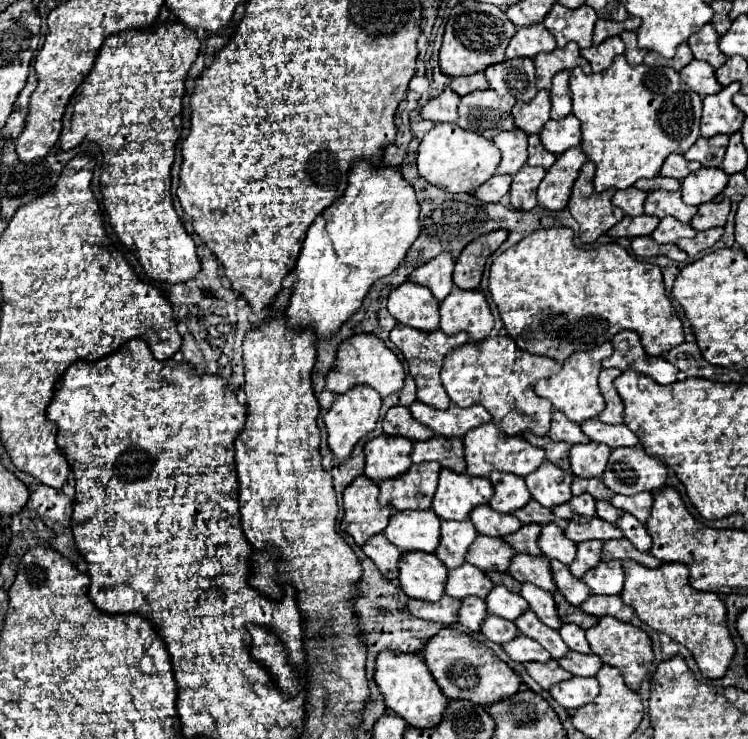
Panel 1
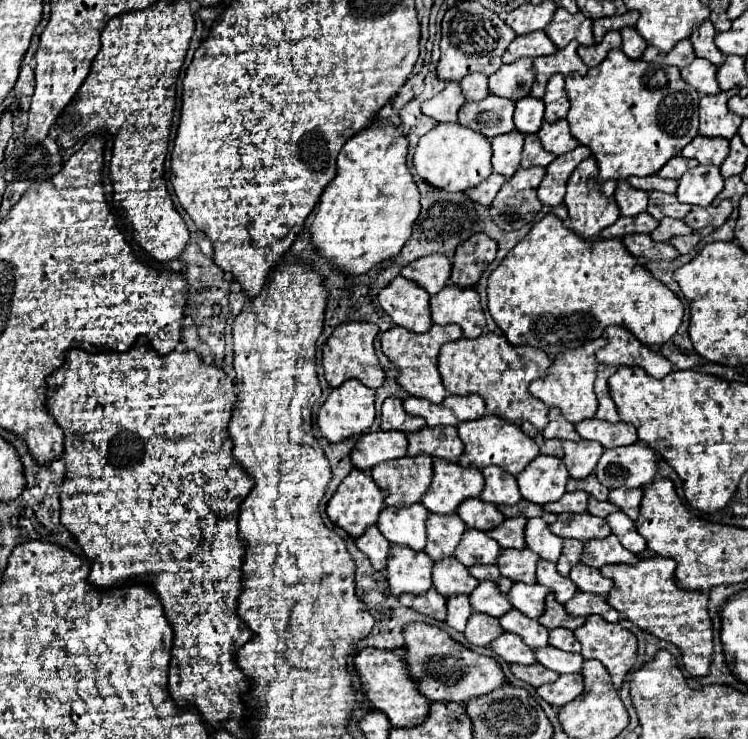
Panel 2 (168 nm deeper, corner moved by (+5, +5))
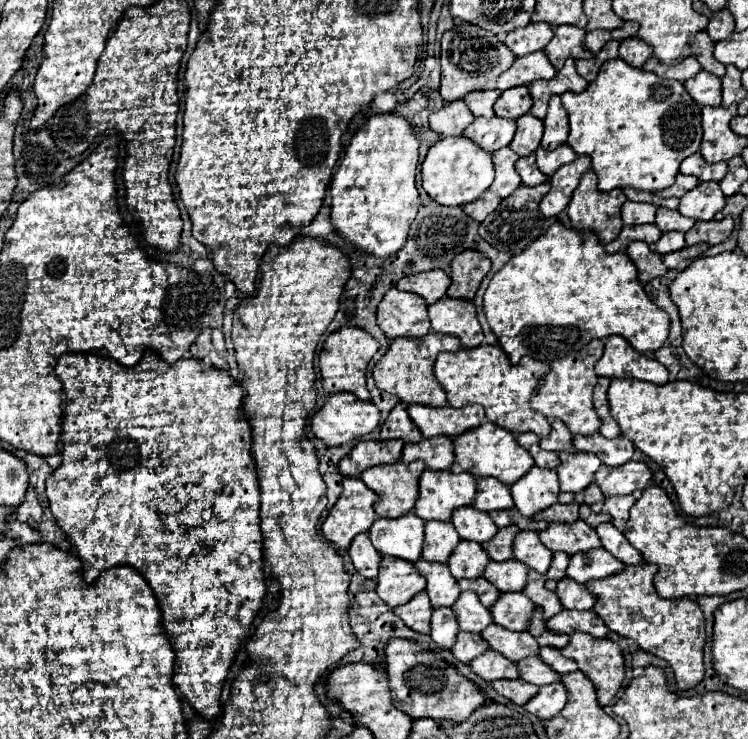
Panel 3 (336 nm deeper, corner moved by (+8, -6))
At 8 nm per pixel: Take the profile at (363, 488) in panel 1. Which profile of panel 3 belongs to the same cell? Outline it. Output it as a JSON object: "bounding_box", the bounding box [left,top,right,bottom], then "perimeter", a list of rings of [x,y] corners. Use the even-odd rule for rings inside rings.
{"bounding_box":[322,478,378,550],"perimeter":[[[344,478],[342,486],[344,490],[338,502],[322,524],[322,534],[328,542],[346,550],[350,542],[376,520],[374,502],[378,496],[360,478]]]}

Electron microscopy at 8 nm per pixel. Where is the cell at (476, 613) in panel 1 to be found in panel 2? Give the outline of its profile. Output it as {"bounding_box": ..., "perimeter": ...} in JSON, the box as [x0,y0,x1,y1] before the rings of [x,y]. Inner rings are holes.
{"bounding_box":[445,595,471,631],"perimeter":[[[467,595],[447,597],[447,619],[445,619],[445,623],[449,627],[453,627],[455,631],[463,631],[469,615],[471,615],[471,605],[469,605]]]}

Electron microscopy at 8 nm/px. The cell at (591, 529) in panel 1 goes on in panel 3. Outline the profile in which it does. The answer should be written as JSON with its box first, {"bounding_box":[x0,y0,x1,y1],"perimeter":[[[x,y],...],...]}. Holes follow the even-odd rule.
{"bounding_box":[540,520,602,556],"perimeter":[[[576,520],[572,524],[550,524],[544,532],[540,532],[540,540],[552,552],[560,550],[570,556],[602,546],[596,530],[584,520]]]}

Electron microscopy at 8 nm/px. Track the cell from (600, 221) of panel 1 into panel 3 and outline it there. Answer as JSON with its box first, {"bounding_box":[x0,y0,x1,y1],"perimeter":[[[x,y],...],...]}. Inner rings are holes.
{"bounding_box":[566,170,626,244],"perimeter":[[[588,170],[580,178],[580,184],[574,190],[566,212],[568,212],[568,218],[570,218],[574,230],[590,230],[596,234],[600,244],[608,244],[610,240],[614,240],[620,234],[620,230],[624,226],[622,218],[620,218],[620,208],[624,202],[626,202],[626,196],[620,188],[610,190],[610,192],[600,192],[596,186],[596,174],[592,170]]]}

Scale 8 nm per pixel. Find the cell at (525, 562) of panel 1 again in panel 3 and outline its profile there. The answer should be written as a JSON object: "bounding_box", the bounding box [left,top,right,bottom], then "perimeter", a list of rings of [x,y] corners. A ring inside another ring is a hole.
{"bounding_box":[484,560,528,592],"perimeter":[[[490,560],[484,578],[490,580],[500,592],[522,592],[528,580],[528,566],[518,560],[506,560],[506,562],[494,562]]]}

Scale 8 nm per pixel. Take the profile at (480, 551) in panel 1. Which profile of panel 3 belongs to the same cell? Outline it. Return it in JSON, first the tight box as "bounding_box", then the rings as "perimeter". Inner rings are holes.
{"bounding_box":[448,540,490,578],"perimeter":[[[460,540],[460,544],[454,548],[448,568],[454,578],[478,578],[482,576],[486,564],[490,562],[486,550],[478,542],[470,540]]]}

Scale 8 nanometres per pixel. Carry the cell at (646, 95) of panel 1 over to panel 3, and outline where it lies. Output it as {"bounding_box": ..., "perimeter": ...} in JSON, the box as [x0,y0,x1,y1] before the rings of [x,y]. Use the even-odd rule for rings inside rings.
{"bounding_box":[562,58,702,192],"perimeter":[[[614,58],[602,64],[596,80],[580,94],[564,92],[562,104],[568,112],[570,134],[568,144],[576,154],[586,154],[592,160],[592,170],[598,176],[598,188],[602,192],[614,188],[634,188],[656,192],[674,184],[678,168],[684,158],[698,152],[702,142],[700,106],[688,96],[682,82],[660,78],[652,72],[632,68],[624,60]]]}

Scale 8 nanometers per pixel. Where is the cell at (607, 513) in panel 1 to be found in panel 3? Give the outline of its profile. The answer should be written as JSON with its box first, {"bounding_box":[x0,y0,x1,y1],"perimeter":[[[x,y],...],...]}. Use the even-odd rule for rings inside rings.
{"bounding_box":[580,506,612,528],"perimeter":[[[580,506],[580,518],[586,522],[586,524],[590,524],[592,528],[596,528],[600,522],[612,522],[612,516],[608,516],[608,514],[596,514],[596,512],[592,512],[588,506]]]}

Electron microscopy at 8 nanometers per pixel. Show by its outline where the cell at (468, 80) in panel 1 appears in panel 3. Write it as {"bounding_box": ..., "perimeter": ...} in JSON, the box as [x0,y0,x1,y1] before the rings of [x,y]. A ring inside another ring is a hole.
{"bounding_box":[464,90,500,116],"perimeter":[[[476,90],[476,92],[468,92],[464,96],[464,102],[468,104],[474,116],[494,116],[492,106],[498,96],[500,90]]]}

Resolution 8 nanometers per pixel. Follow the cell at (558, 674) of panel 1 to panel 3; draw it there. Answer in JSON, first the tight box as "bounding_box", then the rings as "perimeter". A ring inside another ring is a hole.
{"bounding_box":[492,680,540,706],"perimeter":[[[496,680],[492,682],[492,686],[498,690],[498,694],[510,698],[514,704],[524,706],[528,700],[532,700],[536,696],[536,692],[540,690],[540,686],[536,684],[526,684],[524,680]]]}

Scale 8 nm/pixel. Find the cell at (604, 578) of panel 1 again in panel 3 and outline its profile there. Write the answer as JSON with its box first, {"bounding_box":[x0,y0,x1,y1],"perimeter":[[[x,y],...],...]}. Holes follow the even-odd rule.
{"bounding_box":[556,576,596,610],"perimeter":[[[568,576],[564,580],[560,580],[556,594],[558,594],[562,606],[570,608],[570,610],[572,608],[574,610],[590,610],[596,604],[596,596],[592,596],[592,592],[584,584],[578,584]]]}

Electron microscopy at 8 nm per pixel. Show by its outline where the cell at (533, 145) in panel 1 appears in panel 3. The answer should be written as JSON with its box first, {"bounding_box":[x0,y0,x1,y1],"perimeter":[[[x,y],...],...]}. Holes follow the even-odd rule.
{"bounding_box":[516,152,548,186],"perimeter":[[[534,152],[528,154],[528,156],[522,156],[522,158],[516,162],[516,172],[520,174],[524,186],[538,186],[538,184],[542,184],[542,182],[548,180],[548,176],[538,170]]]}

